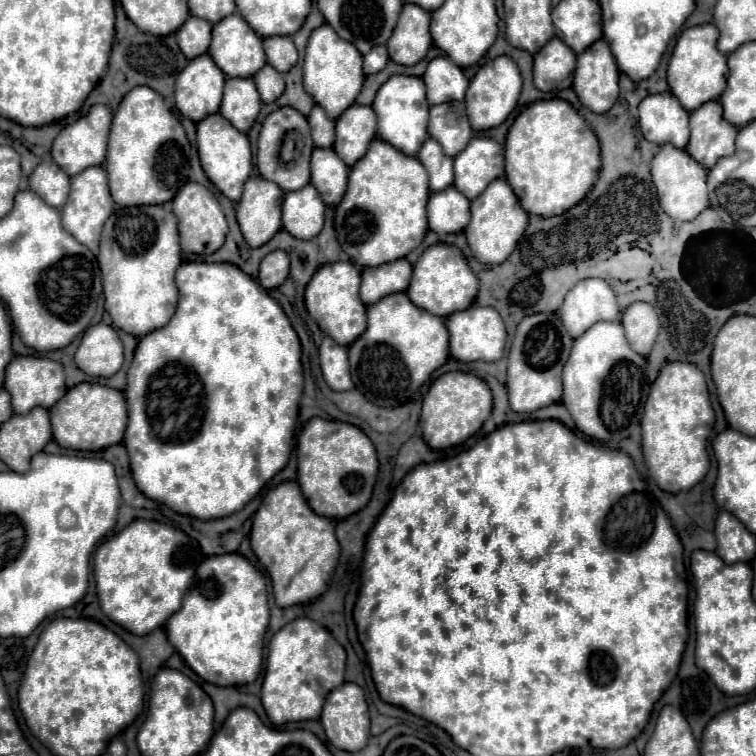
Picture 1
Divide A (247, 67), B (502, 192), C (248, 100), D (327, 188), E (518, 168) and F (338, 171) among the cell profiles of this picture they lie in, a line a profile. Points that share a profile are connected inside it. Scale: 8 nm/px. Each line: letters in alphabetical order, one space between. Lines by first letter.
A
B
C
D F
E

